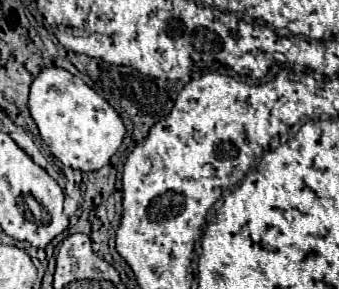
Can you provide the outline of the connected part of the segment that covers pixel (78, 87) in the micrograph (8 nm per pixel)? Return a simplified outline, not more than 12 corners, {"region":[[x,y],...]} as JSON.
{"region":[[53,66],[29,110],[51,154],[103,168],[125,126],[79,76]]}

